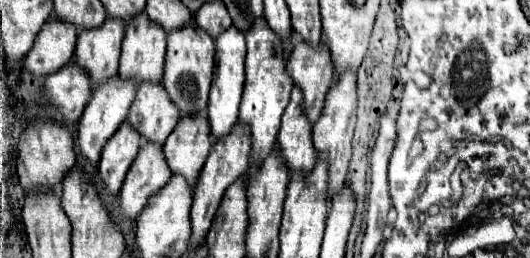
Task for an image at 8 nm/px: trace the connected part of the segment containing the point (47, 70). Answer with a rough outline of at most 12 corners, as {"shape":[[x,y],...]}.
{"shape":[[48,18],[24,64],[48,76],[72,60],[76,26]]}

